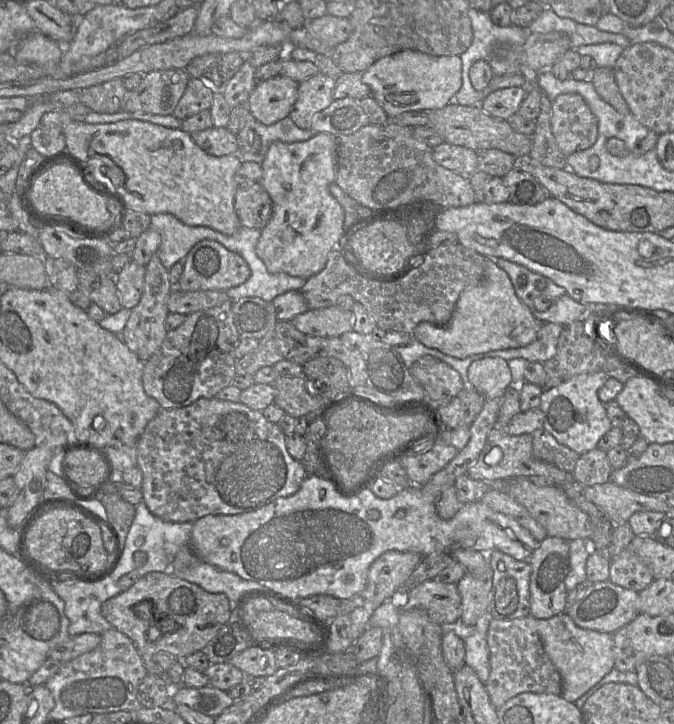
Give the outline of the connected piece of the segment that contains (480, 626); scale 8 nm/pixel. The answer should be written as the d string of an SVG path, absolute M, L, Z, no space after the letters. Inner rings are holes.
M484 613L475 625L467 626L459 620L448 627L464 641L465 665L475 671L484 685L490 674L487 633L493 619L491 613Z

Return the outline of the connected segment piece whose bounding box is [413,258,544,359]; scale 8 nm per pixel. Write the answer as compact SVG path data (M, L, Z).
M490 258L485 261L485 270L481 282L476 285L469 285L461 292L448 324L437 326L423 321L414 329L413 337L426 347L437 349L458 359L464 359L491 350L526 346L536 339L541 322L544 321L537 320L532 311L517 297L507 272Z

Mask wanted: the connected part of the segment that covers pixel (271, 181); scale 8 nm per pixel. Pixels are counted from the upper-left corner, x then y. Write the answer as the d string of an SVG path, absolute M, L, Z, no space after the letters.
M320 132L306 141L294 143L276 141L269 146L261 163L262 177L259 183L271 198L273 213L267 225L261 229L256 254L270 273L310 278L325 267L328 255L333 249L342 249L346 243L348 231L344 229L345 212L329 191L329 185L336 180L337 145L337 136Z

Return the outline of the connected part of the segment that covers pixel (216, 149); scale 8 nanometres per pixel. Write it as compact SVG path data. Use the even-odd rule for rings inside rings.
M214 127L189 134L192 140L212 156L238 154L237 136L226 127Z

